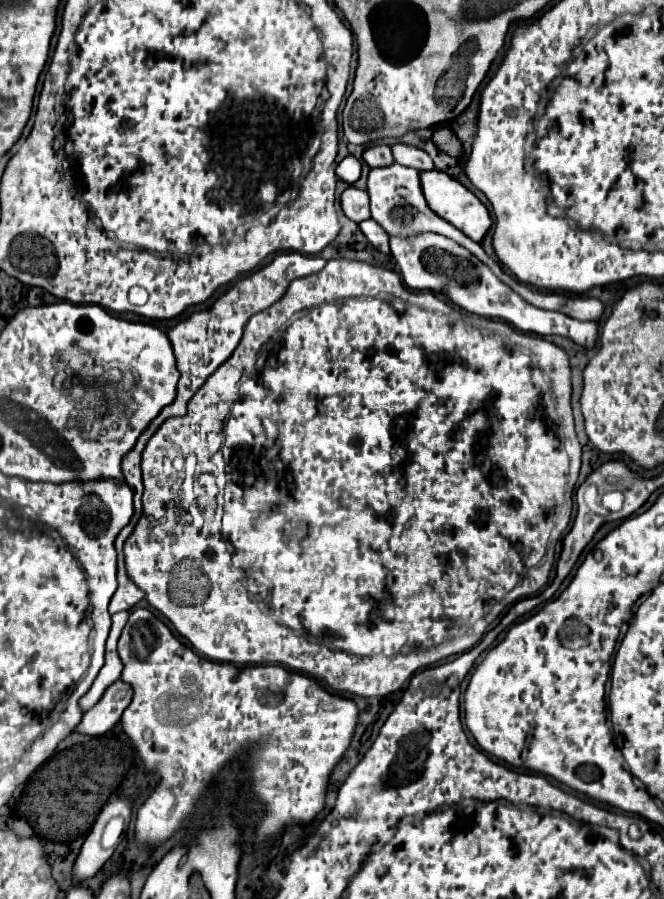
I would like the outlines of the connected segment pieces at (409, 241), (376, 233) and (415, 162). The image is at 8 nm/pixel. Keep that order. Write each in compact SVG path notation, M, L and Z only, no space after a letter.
M420 234L420 236L390 236L390 250L394 260L400 266L402 280L408 288L414 290L432 290L442 292L456 306L466 312L484 316L484 318L500 318L508 324L514 324L522 332L534 332L540 336L558 334L570 338L582 348L594 348L598 338L598 322L580 322L568 318L562 312L550 312L536 308L522 300L516 292L512 292L506 284L502 284L476 256L472 256L466 248L458 246L454 240L444 238L440 234Z
M368 218L368 220L360 222L358 226L360 226L362 234L368 238L368 242L370 242L374 248L378 248L378 250L384 252L384 254L390 252L390 250L388 250L388 234L376 224L376 220Z
M402 142L392 144L392 154L394 154L394 160L402 166L410 166L410 168L416 168L420 172L434 168L432 158L424 150L410 146L410 144L402 144Z

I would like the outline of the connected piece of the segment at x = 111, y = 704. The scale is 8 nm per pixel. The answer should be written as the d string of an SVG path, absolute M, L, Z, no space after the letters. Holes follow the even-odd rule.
M122 680L114 682L104 692L100 702L84 714L84 720L80 720L80 724L76 726L76 732L78 734L88 734L88 736L102 736L102 734L106 734L120 720L124 708L130 704L130 698L132 698L130 686L124 684ZM118 692L124 692L124 696L116 698Z

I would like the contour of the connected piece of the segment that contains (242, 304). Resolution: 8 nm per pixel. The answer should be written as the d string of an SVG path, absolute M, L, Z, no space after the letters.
M282 252L282 254L276 254L274 260L266 266L262 266L260 270L256 272L250 272L246 276L240 276L222 296L218 296L214 300L214 304L206 310L196 310L192 312L190 316L186 316L184 320L180 320L176 326L168 328L166 334L170 338L170 344L174 348L174 356L176 356L176 364L178 364L178 370L180 370L180 380L178 380L178 386L176 386L176 400L164 408L164 412L160 412L160 416L156 416L156 420L152 420L152 424L148 424L148 428L140 434L140 440L136 440L132 452L128 452L128 456L124 456L122 460L122 472L124 472L124 480L126 484L134 490L134 502L136 502L136 510L134 510L134 516L132 520L128 522L128 526L124 526L120 530L120 536L116 536L114 540L114 548L118 552L118 588L110 600L110 608L108 612L110 614L116 614L116 612L122 612L122 610L132 610L142 598L144 598L144 592L132 584L126 576L126 568L124 568L124 554L122 554L122 544L124 540L132 534L132 528L134 524L138 522L138 516L142 512L142 502L140 502L140 496L142 496L142 472L140 472L140 456L142 456L142 450L146 446L146 442L152 438L152 434L156 432L156 428L170 416L180 416L180 414L186 414L186 404L188 400L196 394L196 390L206 382L206 378L222 364L228 360L228 356L234 352L234 348L238 346L240 338L242 338L242 328L244 324L248 322L248 318L264 308L268 308L270 304L274 304L282 294L284 290L288 288L288 284L296 278L302 278L302 276L312 276L312 274L318 274L322 268L326 266L326 260L320 258L320 256L308 256L308 254L298 254L298 252Z

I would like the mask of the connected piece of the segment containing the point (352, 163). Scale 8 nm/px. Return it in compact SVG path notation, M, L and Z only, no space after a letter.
M350 154L336 166L336 176L348 184L354 184L360 178L360 172L362 172L360 162Z

